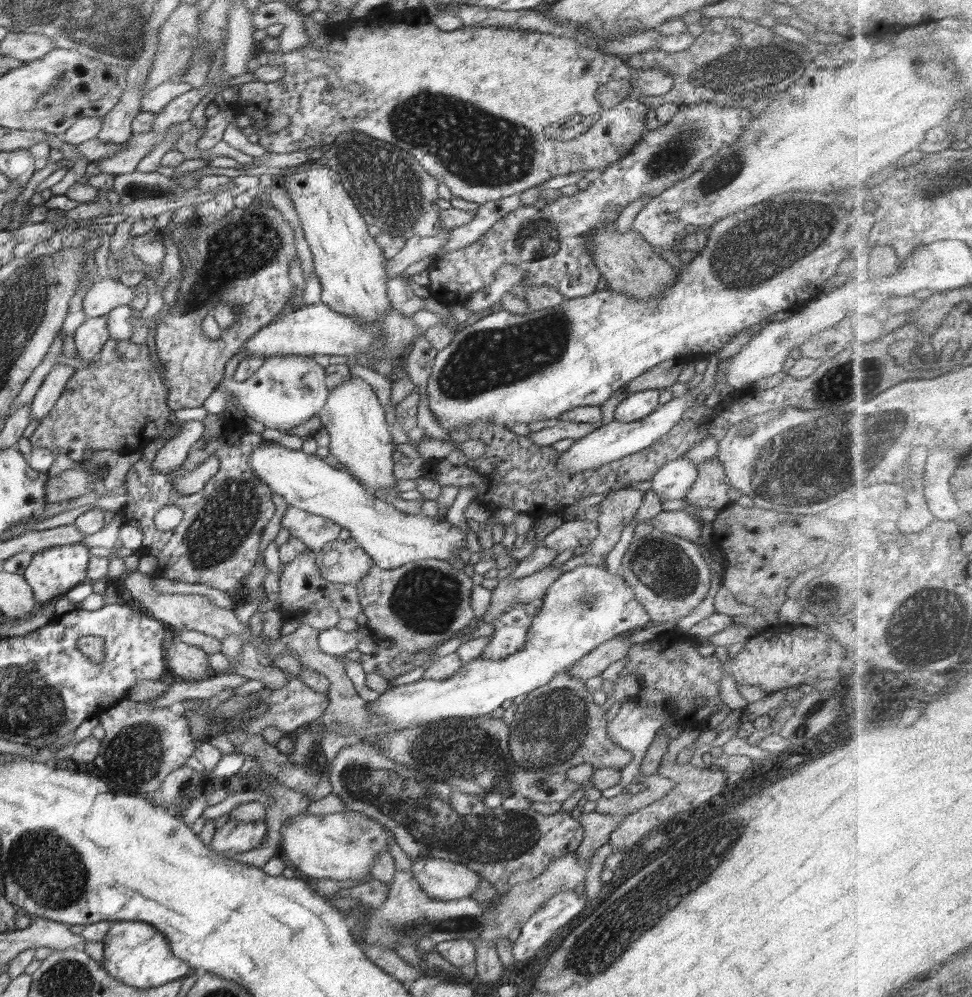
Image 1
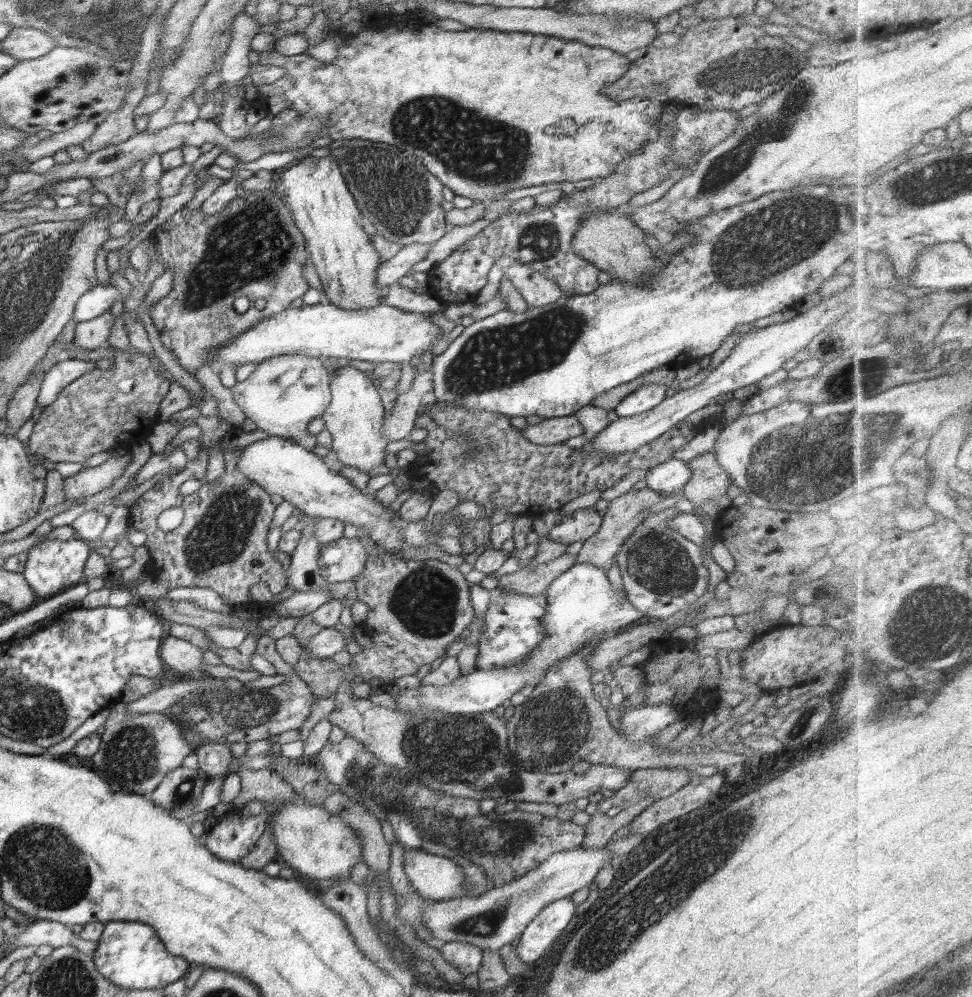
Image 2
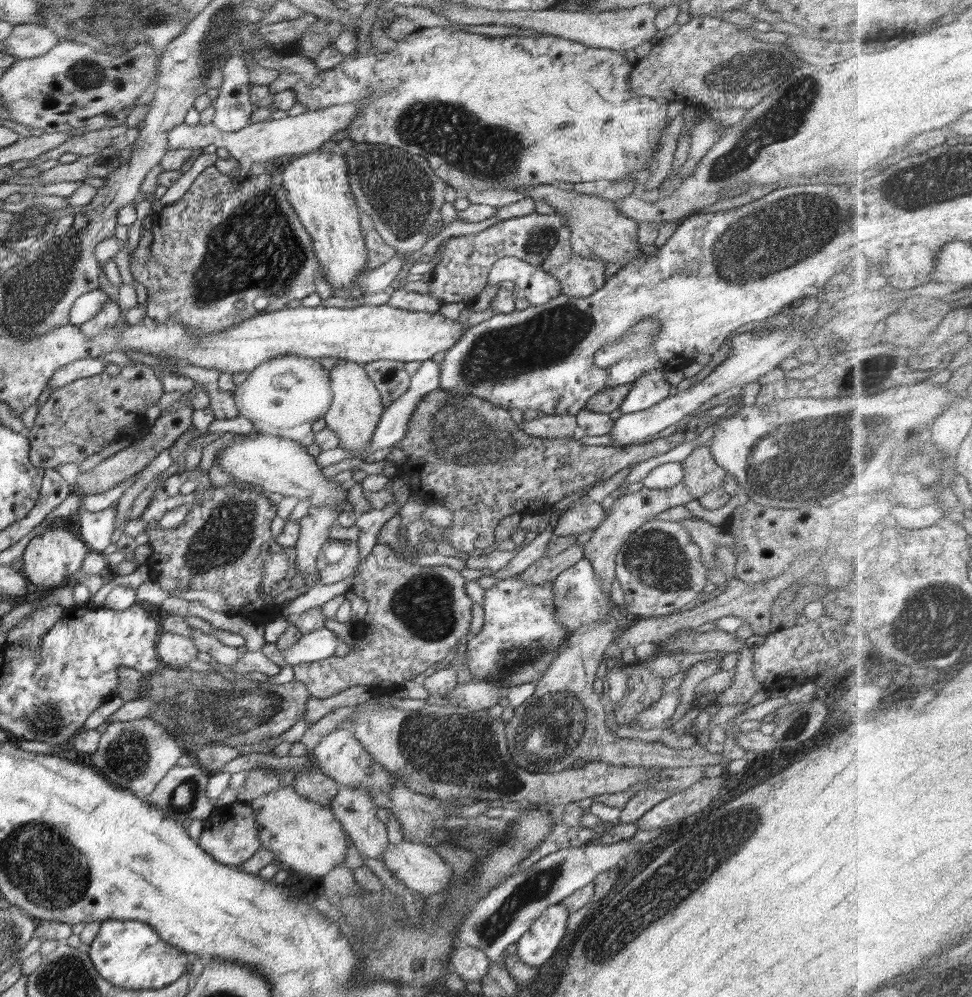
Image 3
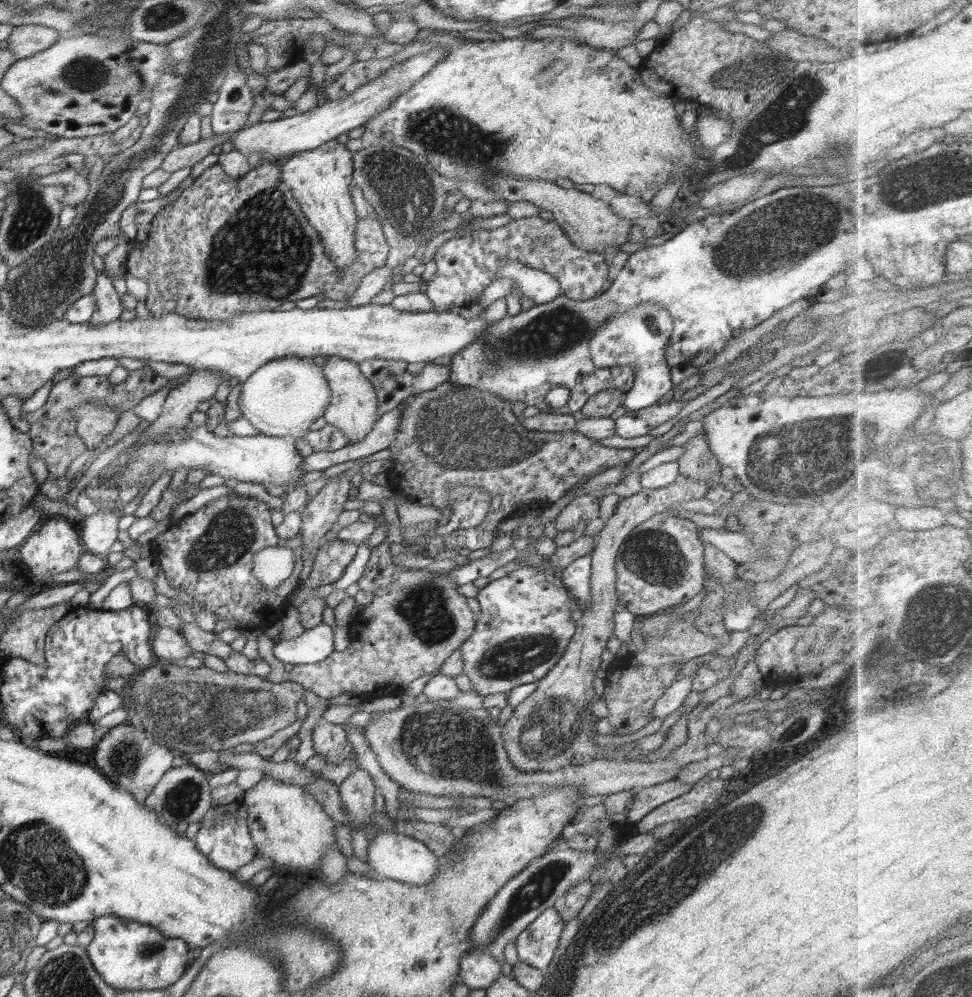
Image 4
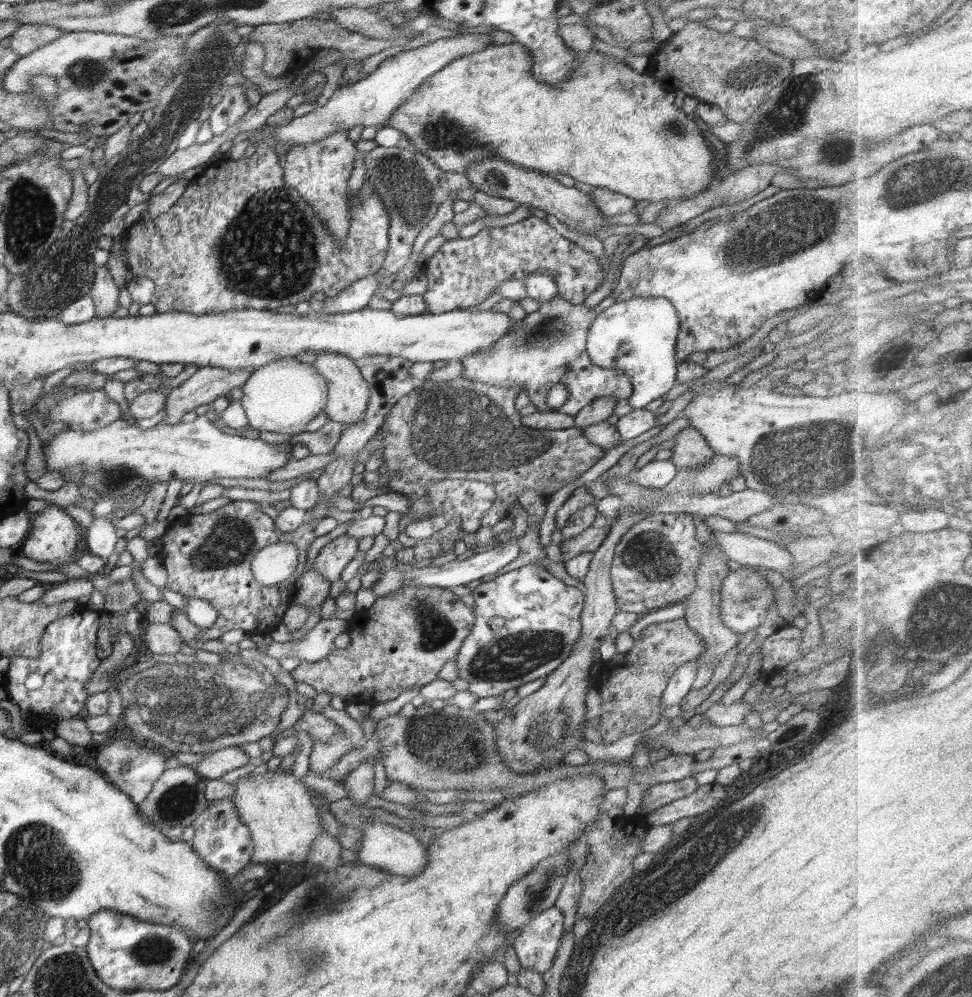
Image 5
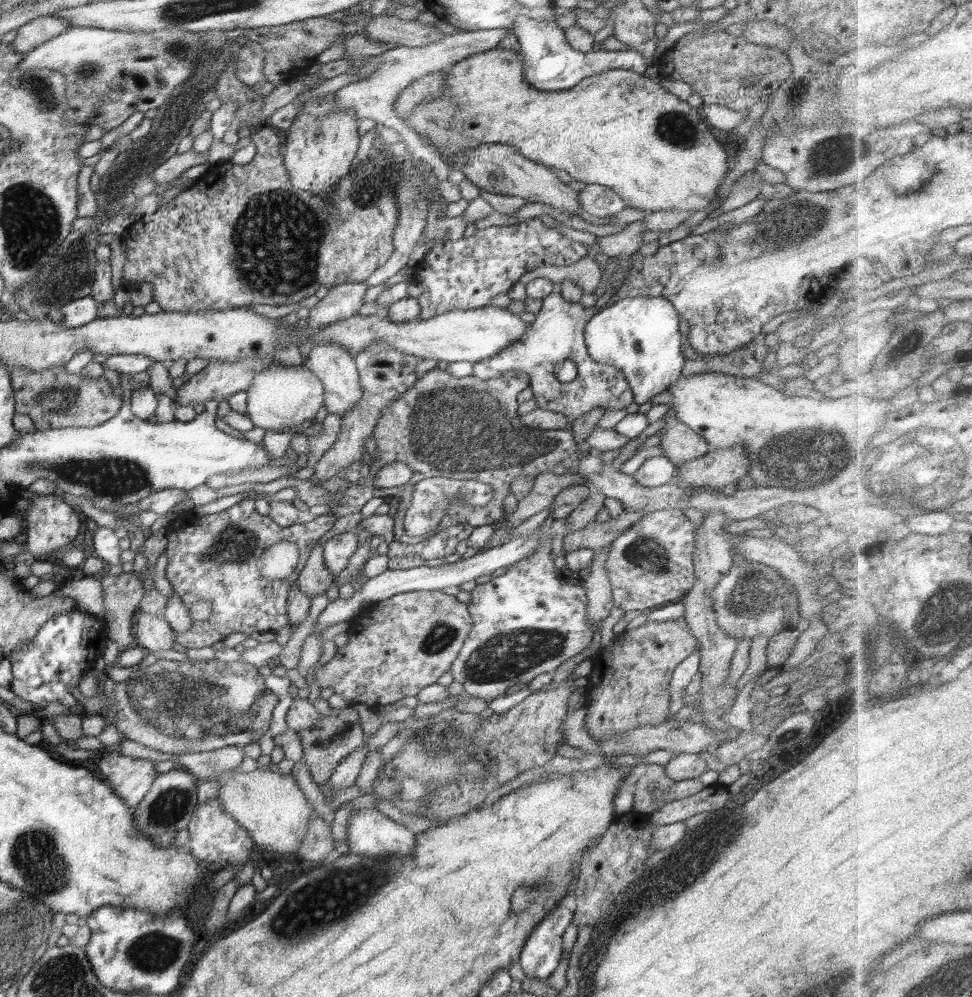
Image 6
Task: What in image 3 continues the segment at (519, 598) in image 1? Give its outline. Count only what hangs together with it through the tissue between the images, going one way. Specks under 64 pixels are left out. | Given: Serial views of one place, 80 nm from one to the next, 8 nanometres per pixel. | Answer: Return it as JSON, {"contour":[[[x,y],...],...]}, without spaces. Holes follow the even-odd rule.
{"contour":[[[584,546],[572,547],[554,557],[543,557],[534,562],[524,573],[520,574],[520,581],[528,584],[544,584],[554,581],[560,573],[568,570],[584,558]]]}

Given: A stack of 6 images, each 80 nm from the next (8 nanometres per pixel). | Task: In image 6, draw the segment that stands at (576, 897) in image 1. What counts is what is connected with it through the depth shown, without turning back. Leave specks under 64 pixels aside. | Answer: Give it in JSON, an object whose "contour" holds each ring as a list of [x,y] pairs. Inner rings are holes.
{"contour":[[[573,896],[561,900],[561,905],[546,914],[526,937],[519,959],[525,975],[532,980],[544,980],[558,968],[562,954],[562,934],[573,922],[576,901]]]}

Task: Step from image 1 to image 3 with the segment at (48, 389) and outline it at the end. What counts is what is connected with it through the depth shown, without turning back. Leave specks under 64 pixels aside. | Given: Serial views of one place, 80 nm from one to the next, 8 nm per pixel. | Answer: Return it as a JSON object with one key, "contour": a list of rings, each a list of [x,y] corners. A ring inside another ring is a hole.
{"contour":[[[101,357],[85,358],[76,360],[59,368],[54,375],[49,378],[47,384],[50,385],[50,390],[54,391],[57,388],[62,388],[66,384],[70,384],[79,378],[88,378],[96,376],[105,370],[108,359]]]}

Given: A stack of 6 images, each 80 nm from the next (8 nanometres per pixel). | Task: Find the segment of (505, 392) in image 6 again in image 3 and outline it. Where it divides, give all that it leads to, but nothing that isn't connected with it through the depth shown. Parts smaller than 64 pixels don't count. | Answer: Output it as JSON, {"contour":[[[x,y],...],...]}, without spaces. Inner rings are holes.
{"contour":[[[437,388],[432,392],[429,392],[419,403],[414,411],[413,416],[408,421],[408,428],[406,436],[398,442],[398,448],[403,450],[405,454],[408,455],[408,459],[406,459],[405,463],[402,465],[397,465],[398,474],[406,475],[409,478],[412,476],[412,485],[411,491],[412,494],[420,496],[424,502],[427,503],[438,503],[440,506],[444,506],[446,510],[452,511],[454,514],[454,525],[452,527],[452,547],[458,553],[470,553],[474,550],[478,550],[478,548],[488,548],[494,544],[496,540],[495,532],[500,520],[506,516],[510,516],[510,514],[516,514],[518,512],[521,516],[523,515],[536,515],[536,514],[544,514],[545,511],[553,510],[555,505],[560,501],[564,500],[564,498],[576,494],[576,492],[584,491],[584,489],[588,488],[588,486],[598,485],[601,482],[605,482],[611,476],[614,476],[616,472],[620,472],[620,470],[624,470],[624,468],[628,468],[629,466],[633,466],[633,464],[640,464],[653,456],[658,456],[660,454],[664,454],[666,451],[670,452],[673,448],[680,446],[684,442],[684,432],[683,433],[673,433],[670,436],[656,438],[651,442],[646,442],[642,444],[626,446],[624,448],[614,447],[614,446],[589,446],[582,445],[577,440],[579,439],[580,433],[575,434],[573,436],[567,436],[566,438],[555,438],[554,440],[542,440],[541,438],[536,438],[535,436],[530,436],[526,434],[520,427],[518,423],[516,423],[512,417],[510,416],[508,408],[500,408],[499,406],[494,406],[490,404],[487,400],[483,400],[483,398],[478,398],[473,394],[466,394],[464,396],[452,396],[443,390]],[[605,480],[605,481],[601,481]],[[474,504],[478,507],[481,505],[479,510],[479,514],[472,514],[472,506]]]}

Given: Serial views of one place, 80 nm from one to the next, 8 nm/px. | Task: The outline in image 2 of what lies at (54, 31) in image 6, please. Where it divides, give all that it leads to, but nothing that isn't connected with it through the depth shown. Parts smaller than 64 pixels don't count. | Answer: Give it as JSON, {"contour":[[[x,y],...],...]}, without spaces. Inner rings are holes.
{"contour":[[[15,27],[1,44],[2,54],[8,54],[17,61],[37,60],[55,48],[53,36],[34,27]]]}

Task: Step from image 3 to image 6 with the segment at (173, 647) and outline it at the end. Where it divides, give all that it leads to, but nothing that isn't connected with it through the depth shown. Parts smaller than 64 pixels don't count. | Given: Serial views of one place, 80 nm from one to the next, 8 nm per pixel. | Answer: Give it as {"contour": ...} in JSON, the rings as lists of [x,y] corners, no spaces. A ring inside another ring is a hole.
{"contour":[[[137,610],[132,621],[132,634],[138,646],[154,653],[156,650],[172,649],[176,633],[162,615]]]}

